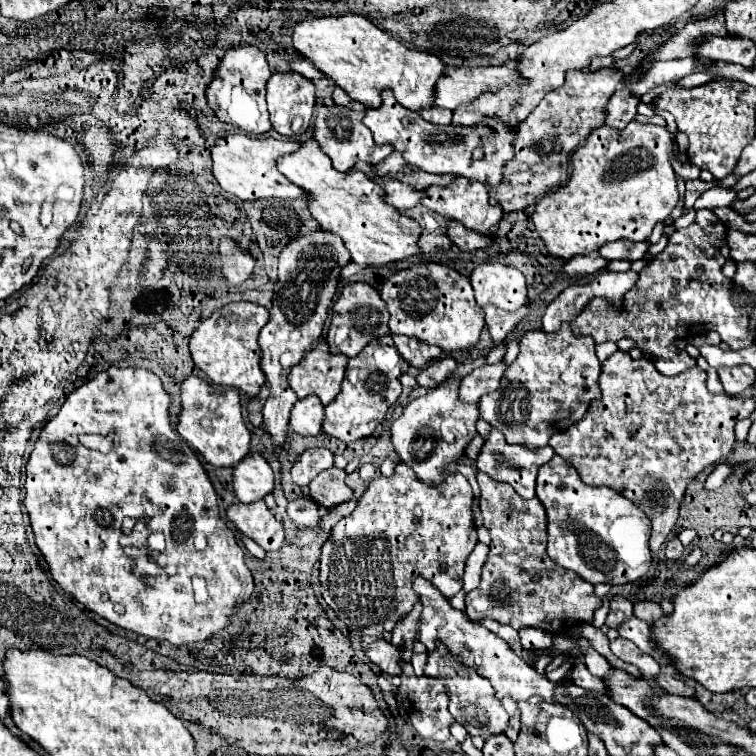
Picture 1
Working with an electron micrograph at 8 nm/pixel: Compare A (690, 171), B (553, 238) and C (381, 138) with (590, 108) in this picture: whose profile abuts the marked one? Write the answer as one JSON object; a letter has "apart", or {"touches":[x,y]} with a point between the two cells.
{"A":"apart","B":{"touches":[581,145]},"C":{"touches":[507,162]}}

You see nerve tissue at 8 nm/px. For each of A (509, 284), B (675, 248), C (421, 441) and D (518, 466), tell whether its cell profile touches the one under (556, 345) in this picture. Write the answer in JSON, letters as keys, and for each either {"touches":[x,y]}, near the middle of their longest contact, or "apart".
{"A":"apart","B":{"touches":[582,334]},"C":{"touches":[478,411]},"D":{"touches":[516,443]}}

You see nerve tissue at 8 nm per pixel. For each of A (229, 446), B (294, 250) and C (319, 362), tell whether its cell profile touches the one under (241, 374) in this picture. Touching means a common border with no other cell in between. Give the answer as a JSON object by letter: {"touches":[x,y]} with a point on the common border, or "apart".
{"A":{"touches":[231,387]},"B":{"touches":[260,349]},"C":"apart"}

